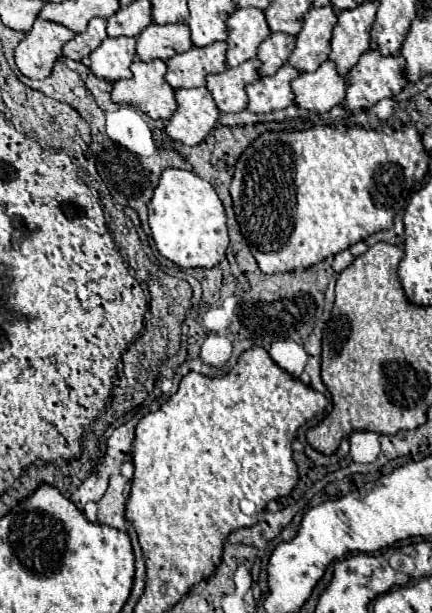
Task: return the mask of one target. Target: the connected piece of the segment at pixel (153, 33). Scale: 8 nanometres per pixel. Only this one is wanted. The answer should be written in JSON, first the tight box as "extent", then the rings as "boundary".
{"extent":[137,23,191,61],"boundary":[[[151,23],[141,31],[137,37],[137,57],[141,61],[151,59],[171,59],[173,55],[189,51],[191,45],[191,31],[187,23],[175,25],[155,25]]]}

